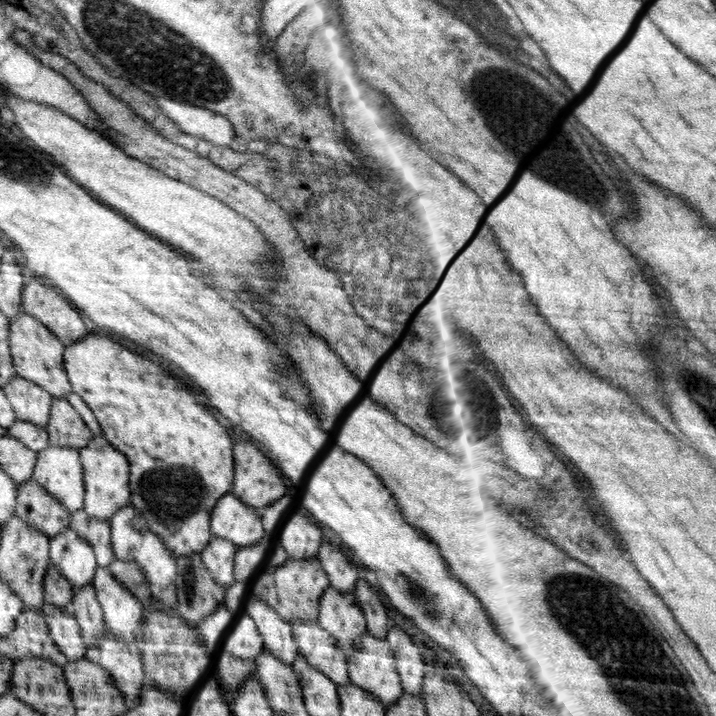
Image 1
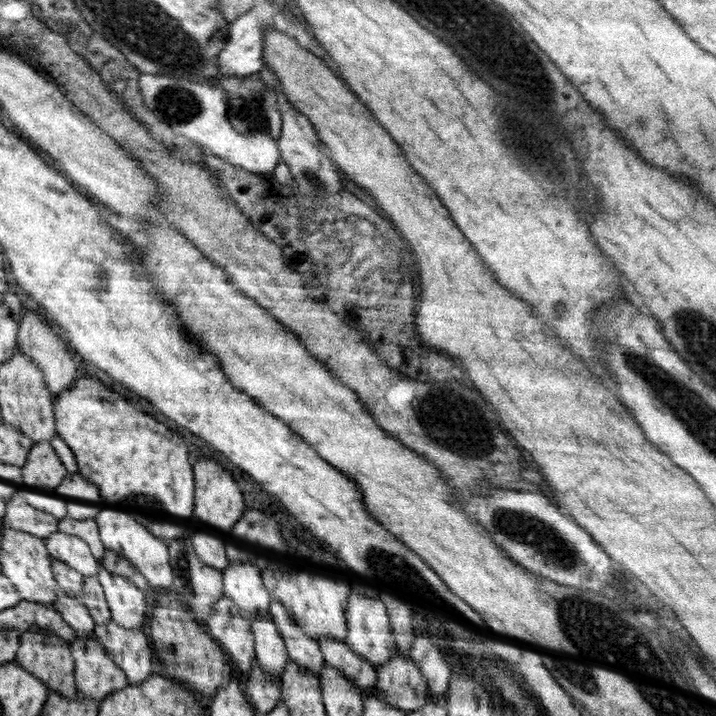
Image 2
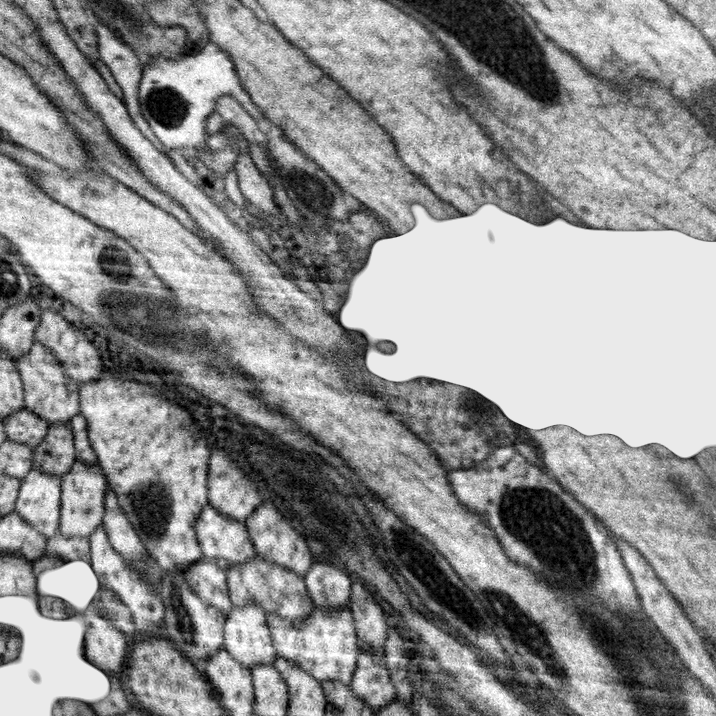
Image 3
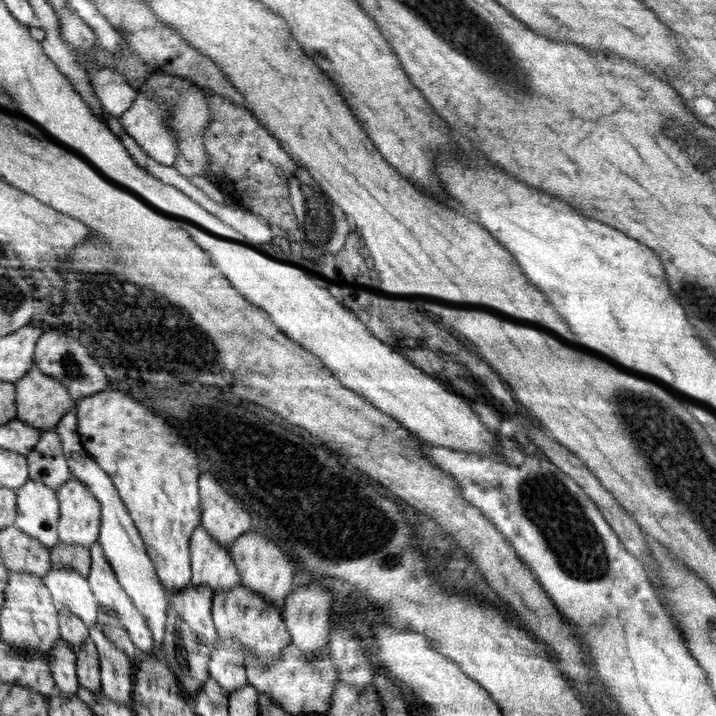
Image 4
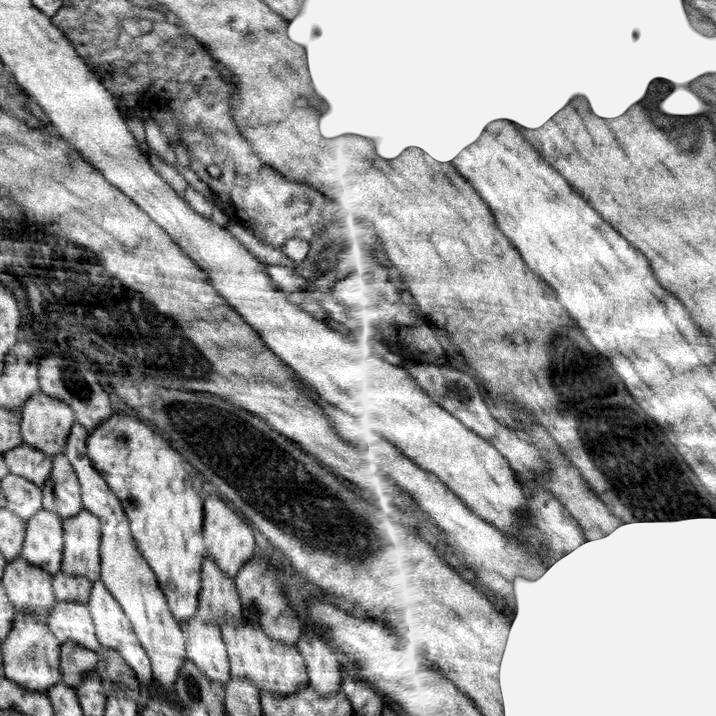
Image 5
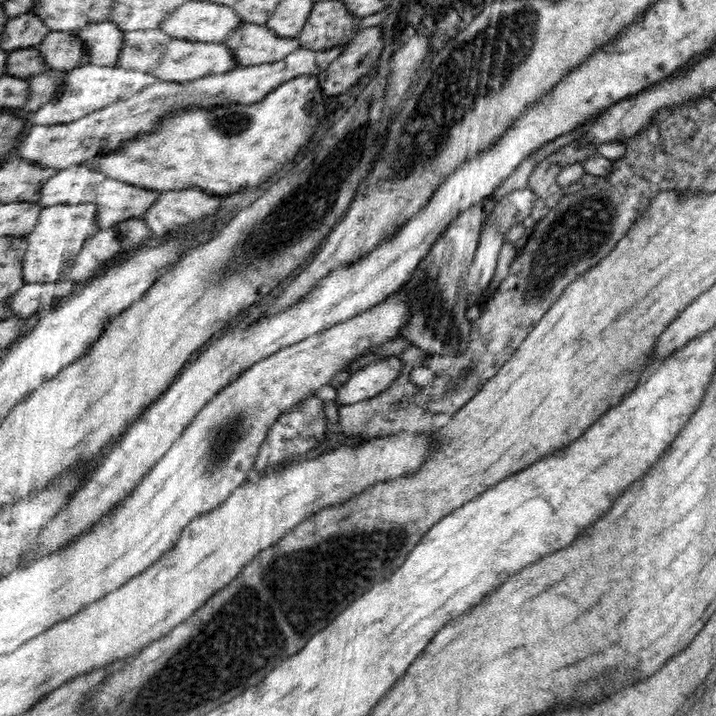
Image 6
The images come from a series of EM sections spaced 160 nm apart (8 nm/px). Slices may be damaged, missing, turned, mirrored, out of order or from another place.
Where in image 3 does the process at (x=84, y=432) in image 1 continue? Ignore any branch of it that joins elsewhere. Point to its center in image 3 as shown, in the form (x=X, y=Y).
(x=55, y=455)

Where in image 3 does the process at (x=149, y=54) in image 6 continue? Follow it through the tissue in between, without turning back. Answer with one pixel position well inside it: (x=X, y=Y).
(x=76, y=550)

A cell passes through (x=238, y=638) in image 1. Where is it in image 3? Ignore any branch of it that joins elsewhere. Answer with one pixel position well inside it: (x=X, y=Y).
(x=272, y=697)

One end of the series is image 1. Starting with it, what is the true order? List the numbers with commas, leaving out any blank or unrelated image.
1, 2, 3, 4, 5, 6

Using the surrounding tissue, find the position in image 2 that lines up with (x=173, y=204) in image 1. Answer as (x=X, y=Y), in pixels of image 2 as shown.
(x=163, y=201)

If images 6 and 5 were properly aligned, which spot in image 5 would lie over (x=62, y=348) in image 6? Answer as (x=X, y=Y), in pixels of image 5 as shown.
(x=374, y=651)

